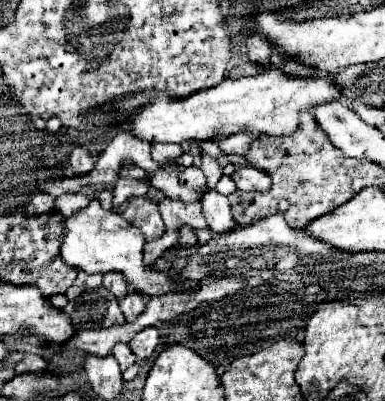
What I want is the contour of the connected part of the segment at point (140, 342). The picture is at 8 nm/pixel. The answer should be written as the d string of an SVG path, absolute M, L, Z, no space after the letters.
M148 327L148 329L140 331L140 333L136 333L136 337L128 345L130 345L132 353L138 355L138 359L148 359L156 349L158 339L160 339L158 329L156 327Z

